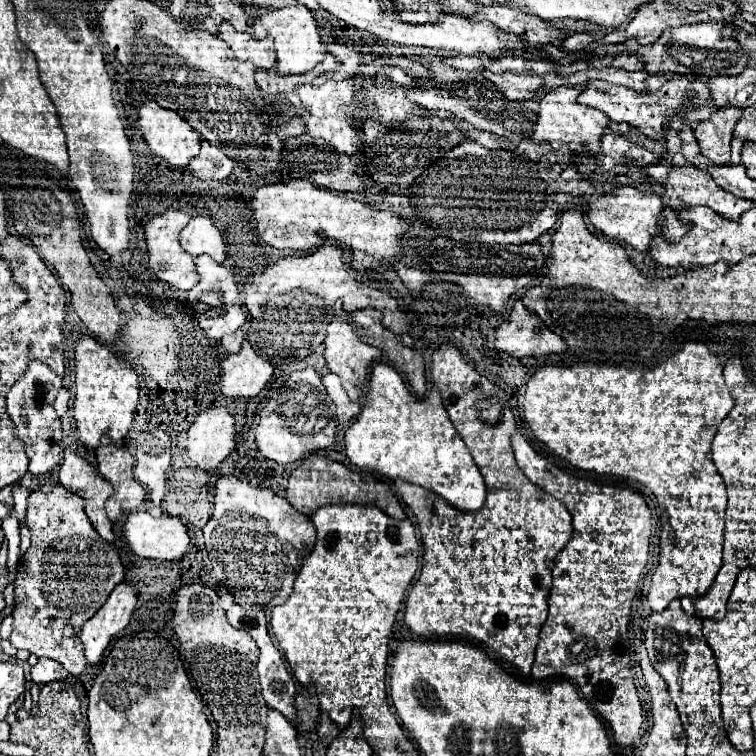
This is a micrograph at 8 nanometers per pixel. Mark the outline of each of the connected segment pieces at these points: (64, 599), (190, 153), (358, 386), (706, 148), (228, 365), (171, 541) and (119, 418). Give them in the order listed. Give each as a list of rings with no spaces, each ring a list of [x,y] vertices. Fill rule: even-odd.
[[[45,484],[31,492],[27,504],[27,528],[31,532],[31,546],[17,564],[15,604],[11,612],[13,632],[9,638],[11,646],[23,648],[38,658],[53,658],[73,676],[79,676],[87,666],[79,638],[81,626],[105,604],[105,598],[125,576],[117,548],[97,534],[83,508],[85,500],[79,494],[65,490],[61,484]]]
[[[149,100],[139,106],[139,124],[149,150],[161,156],[169,168],[185,168],[187,162],[199,154],[199,132],[195,132],[177,112],[161,108],[157,102]]]
[[[337,316],[329,322],[327,326],[327,336],[323,340],[323,358],[325,358],[325,364],[327,368],[337,374],[341,378],[341,384],[349,396],[351,402],[357,402],[359,396],[361,396],[361,390],[363,386],[367,384],[367,372],[369,372],[369,366],[381,358],[381,350],[379,348],[373,348],[365,342],[361,342],[353,330],[353,326],[347,322],[347,318],[343,316]]]
[[[719,108],[711,114],[709,120],[697,124],[695,136],[701,146],[701,152],[717,166],[731,164],[731,140],[733,128],[739,122],[743,110],[741,108]]]
[[[245,340],[239,354],[227,354],[221,362],[221,394],[223,398],[255,398],[273,374],[273,366],[255,354]]]
[[[164,510],[159,518],[147,512],[133,512],[125,520],[125,538],[131,550],[141,558],[177,560],[189,546],[191,538],[181,518],[171,518]]]
[[[81,336],[75,344],[75,424],[79,440],[97,448],[99,438],[105,434],[115,444],[121,444],[131,428],[133,410],[139,400],[139,378],[137,372],[123,360],[119,360],[107,346],[97,342],[93,336]]]

